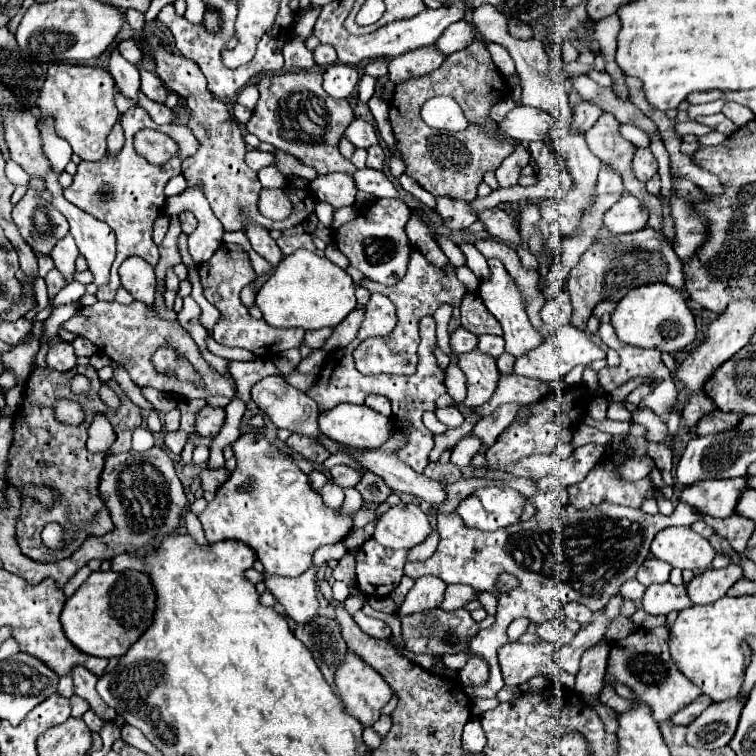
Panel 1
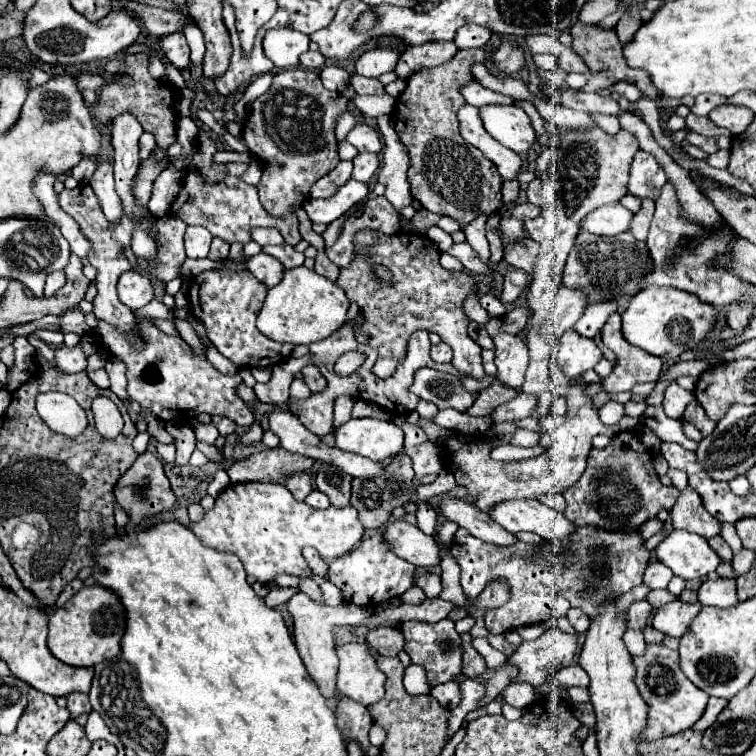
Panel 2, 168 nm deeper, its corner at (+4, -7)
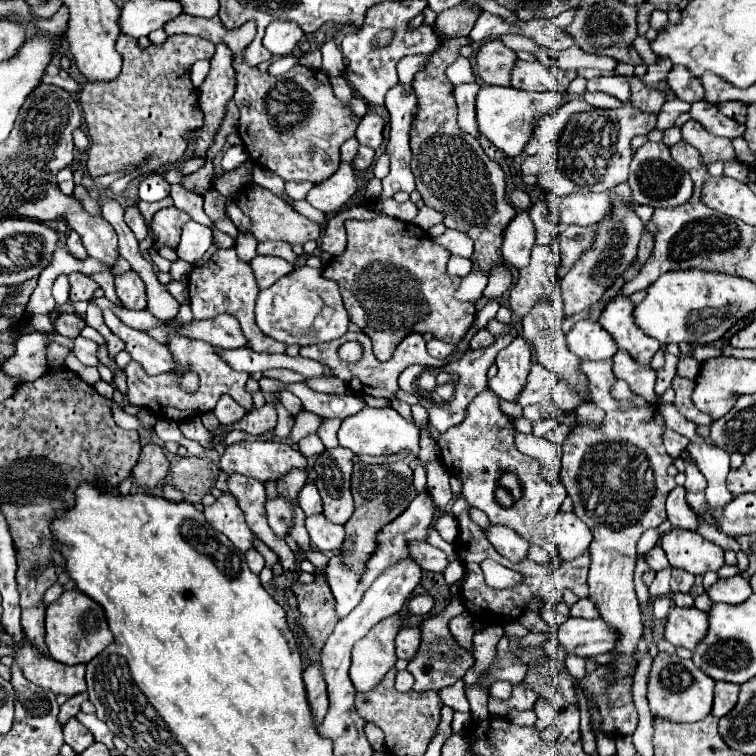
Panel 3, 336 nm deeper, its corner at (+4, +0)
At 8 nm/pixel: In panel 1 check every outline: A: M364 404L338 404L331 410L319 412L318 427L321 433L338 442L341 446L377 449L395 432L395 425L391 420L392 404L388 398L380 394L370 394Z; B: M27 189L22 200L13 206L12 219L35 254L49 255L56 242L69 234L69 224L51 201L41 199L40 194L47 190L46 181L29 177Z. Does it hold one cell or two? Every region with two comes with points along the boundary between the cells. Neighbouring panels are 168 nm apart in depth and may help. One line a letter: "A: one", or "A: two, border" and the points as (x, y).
A: two, border (364, 404), (377, 411), (390, 417)
B: one

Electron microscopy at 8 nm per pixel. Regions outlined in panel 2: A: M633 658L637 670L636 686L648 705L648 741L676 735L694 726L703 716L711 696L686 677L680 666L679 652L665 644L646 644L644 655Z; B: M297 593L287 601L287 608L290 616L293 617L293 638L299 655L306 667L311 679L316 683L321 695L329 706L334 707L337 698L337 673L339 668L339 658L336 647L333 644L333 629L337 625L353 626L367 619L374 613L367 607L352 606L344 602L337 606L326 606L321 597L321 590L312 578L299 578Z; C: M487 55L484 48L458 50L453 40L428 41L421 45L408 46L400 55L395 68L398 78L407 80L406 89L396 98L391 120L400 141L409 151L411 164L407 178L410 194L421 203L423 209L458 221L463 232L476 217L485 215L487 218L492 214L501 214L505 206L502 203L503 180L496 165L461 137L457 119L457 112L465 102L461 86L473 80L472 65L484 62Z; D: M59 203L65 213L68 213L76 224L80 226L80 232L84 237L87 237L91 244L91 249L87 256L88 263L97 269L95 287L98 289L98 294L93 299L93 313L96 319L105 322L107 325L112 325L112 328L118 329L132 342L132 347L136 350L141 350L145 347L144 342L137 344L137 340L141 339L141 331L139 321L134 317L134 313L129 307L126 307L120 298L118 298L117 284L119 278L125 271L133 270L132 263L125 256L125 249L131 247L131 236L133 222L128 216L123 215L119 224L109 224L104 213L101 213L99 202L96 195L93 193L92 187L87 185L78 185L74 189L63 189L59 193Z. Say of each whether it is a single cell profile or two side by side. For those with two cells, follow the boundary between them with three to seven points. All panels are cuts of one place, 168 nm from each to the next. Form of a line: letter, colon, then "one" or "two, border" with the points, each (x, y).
A: one
B: two, border (298, 591), (303, 591), (312, 598), (322, 602)
C: two, border (459, 50), (447, 61), (420, 68), (407, 79)
D: one

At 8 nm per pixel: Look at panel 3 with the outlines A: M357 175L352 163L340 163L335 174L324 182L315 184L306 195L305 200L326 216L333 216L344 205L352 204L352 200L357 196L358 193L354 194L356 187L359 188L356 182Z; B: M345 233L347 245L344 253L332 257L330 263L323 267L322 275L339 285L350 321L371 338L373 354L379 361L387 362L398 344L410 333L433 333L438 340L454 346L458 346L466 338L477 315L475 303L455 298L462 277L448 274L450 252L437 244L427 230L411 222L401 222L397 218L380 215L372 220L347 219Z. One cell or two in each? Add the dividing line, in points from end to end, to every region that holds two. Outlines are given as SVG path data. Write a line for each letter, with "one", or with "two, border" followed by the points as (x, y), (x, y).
A: one
B: one

